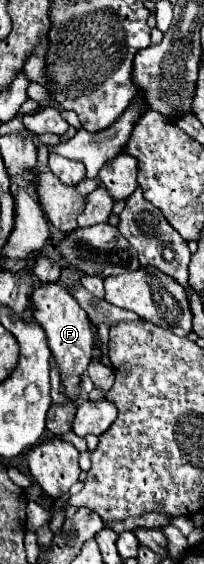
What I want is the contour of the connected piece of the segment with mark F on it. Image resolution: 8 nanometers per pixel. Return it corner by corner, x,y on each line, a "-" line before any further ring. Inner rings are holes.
46,284
46,286
36,288
32,292
32,302
36,306
34,318
38,320
38,324
46,332
46,342
48,342
48,348
52,352
58,374
60,374
60,382
64,388
62,394
74,402
80,394
80,380
86,374
86,368
88,368
90,358
92,358
92,346
94,346
88,316
80,308
80,304
68,294
68,290
60,284

